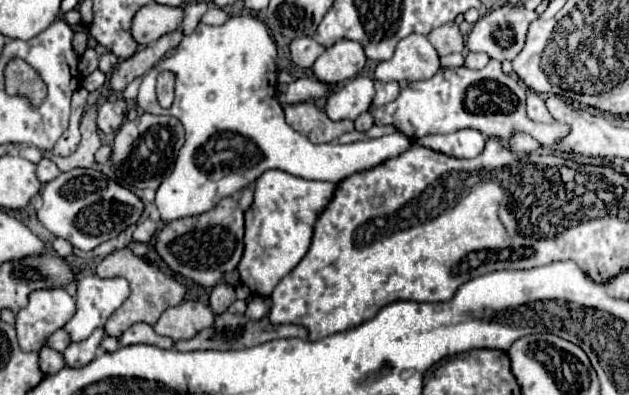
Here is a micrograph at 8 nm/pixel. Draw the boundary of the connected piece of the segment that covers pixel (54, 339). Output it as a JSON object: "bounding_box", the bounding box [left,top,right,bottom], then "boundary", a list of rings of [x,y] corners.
{"bounding_box":[46,329,72,351],"boundary":[[[58,329],[56,333],[52,333],[50,337],[48,337],[48,341],[46,341],[46,345],[48,347],[52,347],[52,349],[56,349],[56,351],[64,351],[66,349],[66,345],[70,345],[72,341],[70,341],[70,335],[64,331],[64,329]]]}

